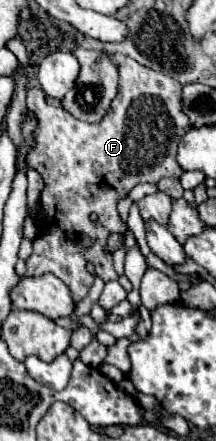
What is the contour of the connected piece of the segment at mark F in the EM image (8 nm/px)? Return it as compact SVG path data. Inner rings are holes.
M119 57L119 93L113 99L109 113L99 123L85 123L75 119L63 107L51 107L45 103L43 89L27 89L27 109L37 121L33 131L33 147L29 151L29 165L35 167L43 181L45 189L41 193L43 217L37 219L39 235L33 241L33 253L25 261L27 275L45 275L53 273L59 277L71 291L73 303L79 303L91 289L95 277L103 281L113 281L119 275L113 269L113 255L107 251L107 239L113 233L127 233L127 223L117 211L117 203L129 195L129 191L139 183L159 183L159 179L179 179L185 169L177 163L177 147L183 135L191 129L189 117L183 111L183 85L155 69L149 69L129 57ZM89 215L99 215L99 225L91 223ZM83 239L91 239L91 245L85 245ZM87 261L95 265L95 273L87 271Z

